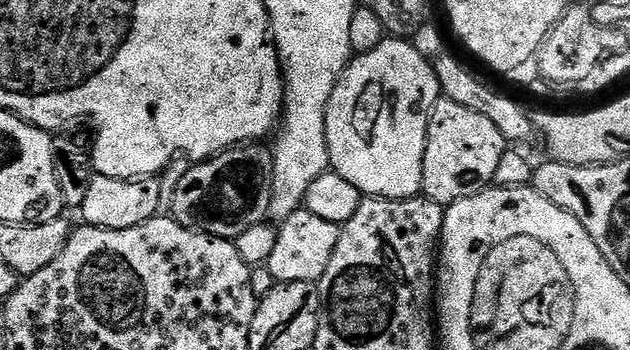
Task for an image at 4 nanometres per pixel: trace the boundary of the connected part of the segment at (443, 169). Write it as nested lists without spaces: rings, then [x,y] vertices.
[[[440,96],[429,115],[422,196],[446,207],[455,201],[477,195],[494,182],[501,155],[508,148],[509,142],[490,119],[485,119],[485,115],[469,107],[461,107],[461,103],[453,103],[453,99]]]

